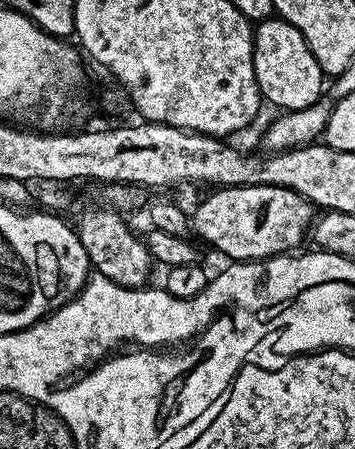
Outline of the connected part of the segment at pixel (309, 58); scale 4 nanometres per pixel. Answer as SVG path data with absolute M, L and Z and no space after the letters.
M271 16L255 25L254 31L254 71L258 81L258 91L263 99L279 111L308 108L320 101L324 94L324 75L316 56L308 48L304 36L283 18Z

